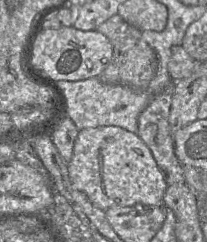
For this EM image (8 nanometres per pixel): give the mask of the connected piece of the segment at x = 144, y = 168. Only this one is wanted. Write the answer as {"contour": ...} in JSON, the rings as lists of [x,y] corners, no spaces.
{"contour":[[[103,126],[81,129],[74,143],[73,155],[68,163],[68,172],[75,188],[86,194],[97,207],[106,210],[115,206],[161,206],[168,187],[154,157],[137,133],[118,126]]]}

